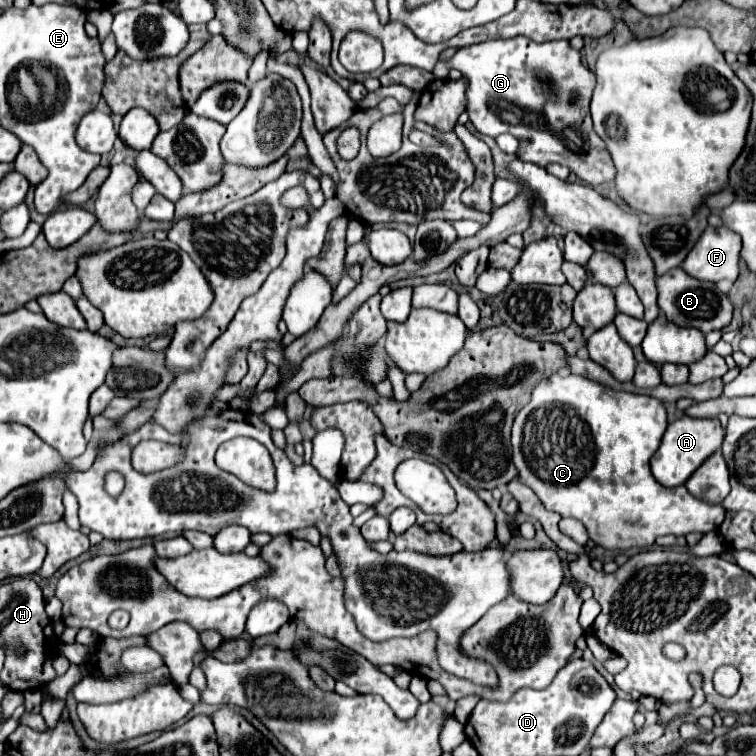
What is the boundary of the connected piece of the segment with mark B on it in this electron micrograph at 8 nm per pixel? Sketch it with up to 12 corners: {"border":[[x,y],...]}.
{"border":[[682,267],[658,277],[668,321],[702,333],[724,329],[732,303]]}

